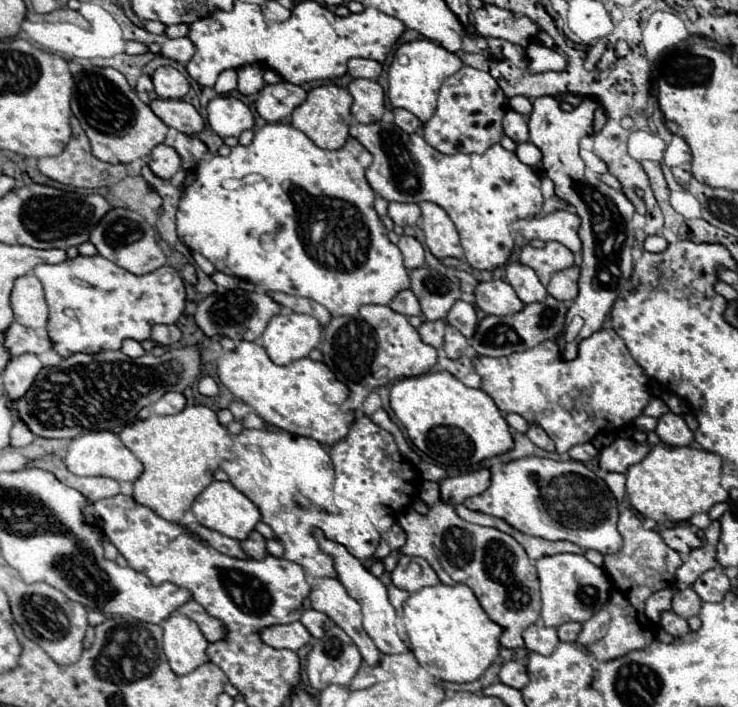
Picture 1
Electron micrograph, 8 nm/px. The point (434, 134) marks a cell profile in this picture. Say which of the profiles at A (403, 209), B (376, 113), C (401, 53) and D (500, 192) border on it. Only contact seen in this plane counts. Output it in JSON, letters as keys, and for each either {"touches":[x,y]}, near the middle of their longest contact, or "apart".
{"A":"apart","B":"apart","C":{"touches":[438,92]},"D":{"touches":[456,152]}}

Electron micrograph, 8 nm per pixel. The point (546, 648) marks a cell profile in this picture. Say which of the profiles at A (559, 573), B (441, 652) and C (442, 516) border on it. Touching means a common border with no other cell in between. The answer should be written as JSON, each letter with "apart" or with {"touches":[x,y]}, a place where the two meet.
{"A":{"touches":[547,626]},"B":"apart","C":{"touches":[522,634]}}

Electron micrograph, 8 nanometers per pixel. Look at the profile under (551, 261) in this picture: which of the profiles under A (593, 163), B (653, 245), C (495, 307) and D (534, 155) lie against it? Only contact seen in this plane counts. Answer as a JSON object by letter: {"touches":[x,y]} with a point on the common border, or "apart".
{"A":"apart","B":"apart","C":"apart","D":"apart"}

